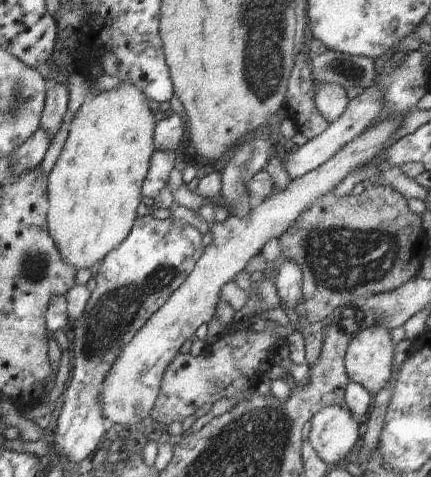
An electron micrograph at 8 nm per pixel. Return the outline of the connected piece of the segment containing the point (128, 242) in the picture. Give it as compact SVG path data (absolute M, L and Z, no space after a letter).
M147 214L137 217L129 235L113 251L105 255L99 273L96 276L96 287L90 293L87 307L83 315L75 321L70 329L71 338L71 377L69 387L65 391L65 401L57 425L51 433L55 434L55 445L61 455L69 457L71 461L83 461L89 455L99 451L99 443L105 438L105 418L101 411L101 391L103 379L107 377L111 365L119 357L120 351L133 339L147 320L181 287L181 284L195 269L199 257L203 255L203 234L189 225L187 221L173 216L159 220Z

